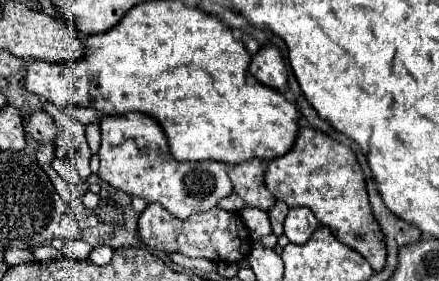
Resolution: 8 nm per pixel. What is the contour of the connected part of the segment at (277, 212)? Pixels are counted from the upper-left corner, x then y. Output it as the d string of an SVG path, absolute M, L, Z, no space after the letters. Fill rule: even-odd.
M277 201L275 207L269 211L269 217L271 217L271 225L273 225L273 233L275 235L281 235L283 233L283 221L287 217L287 211L289 211L289 207L283 201Z

